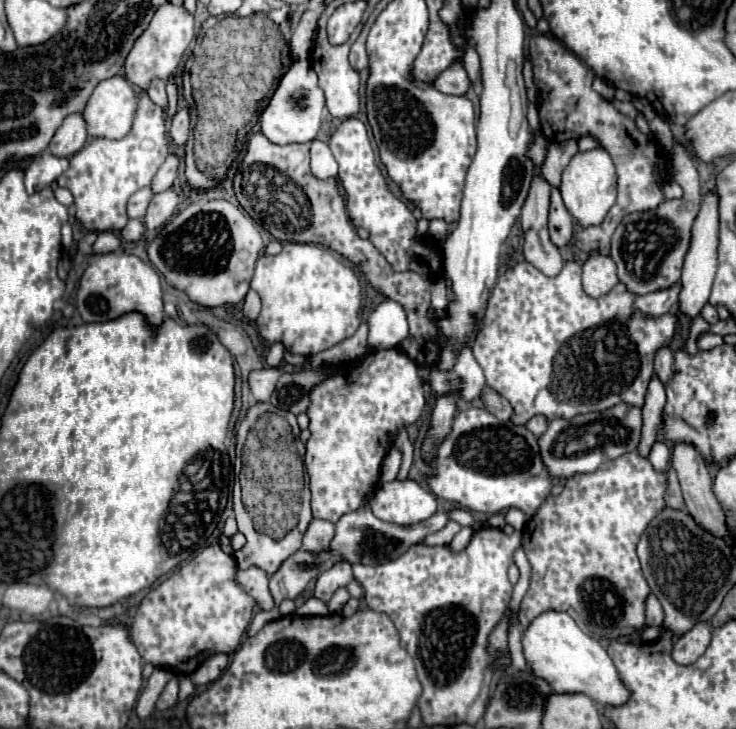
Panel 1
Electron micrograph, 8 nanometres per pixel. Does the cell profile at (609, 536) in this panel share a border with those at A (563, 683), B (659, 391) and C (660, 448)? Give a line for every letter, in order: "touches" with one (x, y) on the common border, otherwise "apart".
A: touches (571, 617)
B: touches (640, 453)
C: touches (653, 466)

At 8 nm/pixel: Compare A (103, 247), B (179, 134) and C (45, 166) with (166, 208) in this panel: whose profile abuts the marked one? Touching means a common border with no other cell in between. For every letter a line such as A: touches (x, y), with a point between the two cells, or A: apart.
A: apart
B: apart
C: apart

